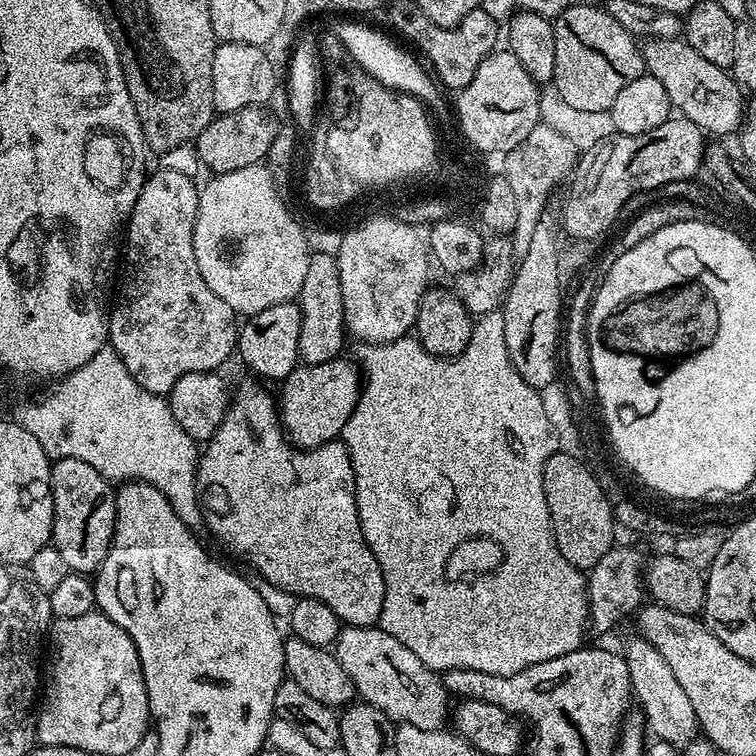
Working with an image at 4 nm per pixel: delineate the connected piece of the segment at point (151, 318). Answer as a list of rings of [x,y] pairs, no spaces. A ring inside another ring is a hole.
[[[157,167],[156,173],[149,175],[144,181],[142,190],[138,194],[138,202],[134,202],[134,210],[128,216],[126,225],[126,244],[128,240],[128,253],[122,256],[122,272],[124,268],[124,285],[120,288],[120,297],[115,297],[108,317],[108,344],[122,358],[126,370],[130,370],[132,377],[146,390],[150,390],[156,396],[167,397],[168,392],[182,378],[182,374],[194,374],[195,372],[215,372],[228,360],[228,355],[235,353],[238,348],[238,316],[233,312],[210,286],[206,286],[206,278],[202,278],[202,270],[198,270],[198,258],[194,258],[194,222],[198,214],[198,202],[200,201],[200,188],[197,181],[186,174],[178,174],[178,170],[166,170]]]

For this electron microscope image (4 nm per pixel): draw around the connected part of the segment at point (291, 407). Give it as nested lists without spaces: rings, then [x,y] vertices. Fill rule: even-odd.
[[[339,356],[330,362],[297,365],[297,368],[281,381],[278,411],[285,435],[295,447],[316,448],[318,445],[328,444],[329,441],[337,439],[343,433],[350,414],[354,414],[356,404],[360,401],[362,372],[351,359],[350,361],[344,359]]]

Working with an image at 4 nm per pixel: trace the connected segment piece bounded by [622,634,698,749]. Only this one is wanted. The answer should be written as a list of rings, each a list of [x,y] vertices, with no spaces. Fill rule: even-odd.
[[[636,634],[633,637],[633,640],[622,648],[622,655],[630,674],[632,694],[635,703],[640,703],[638,708],[643,715],[647,731],[655,739],[670,742],[675,748],[683,749],[684,745],[698,736],[694,706],[686,695],[686,690],[682,690],[678,678],[674,678],[666,658],[662,658],[662,654],[658,654],[658,650],[650,646],[650,642],[643,636]]]

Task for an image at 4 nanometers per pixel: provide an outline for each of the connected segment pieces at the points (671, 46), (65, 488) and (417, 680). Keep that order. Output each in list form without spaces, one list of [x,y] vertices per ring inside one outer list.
[[[648,38],[643,41],[642,51],[647,75],[658,78],[658,82],[662,82],[673,109],[679,115],[694,122],[694,126],[698,126],[705,134],[712,135],[713,132],[716,136],[728,136],[731,132],[732,135],[739,133],[746,115],[746,96],[740,85],[732,79],[731,71],[714,66],[714,62],[706,62],[706,58],[702,58],[702,54],[698,54],[698,50],[694,50],[694,46],[690,46],[683,38],[675,40]]]
[[[62,458],[52,464],[52,519],[51,547],[62,554],[68,571],[81,574],[95,573],[112,545],[116,525],[116,492],[105,476],[98,474],[79,458]]]
[[[351,626],[341,627],[336,635],[334,651],[338,662],[342,662],[342,670],[350,678],[350,682],[356,688],[356,696],[361,701],[386,714],[397,725],[409,724],[418,726],[418,730],[441,730],[444,724],[450,720],[450,697],[444,691],[444,681],[437,673],[430,671],[418,658],[414,658],[411,650],[406,650],[398,638],[386,634],[378,626],[370,628],[354,628]]]

